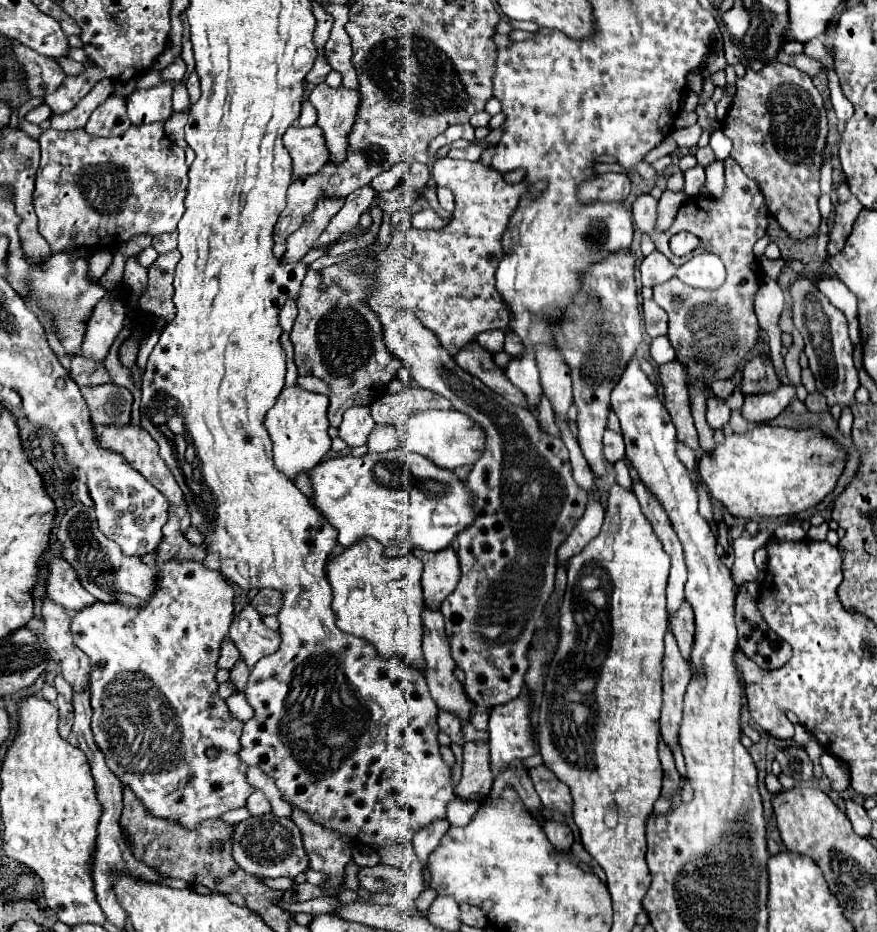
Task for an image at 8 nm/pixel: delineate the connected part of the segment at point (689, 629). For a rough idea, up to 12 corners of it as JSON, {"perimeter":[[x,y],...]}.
{"perimeter":[[689,603],[673,615],[671,631],[689,663],[695,633]]}

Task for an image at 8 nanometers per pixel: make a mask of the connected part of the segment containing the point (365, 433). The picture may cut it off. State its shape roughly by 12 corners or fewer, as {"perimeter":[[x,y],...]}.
{"perimeter":[[369,405],[351,407],[339,425],[349,447],[367,443],[375,421]]}

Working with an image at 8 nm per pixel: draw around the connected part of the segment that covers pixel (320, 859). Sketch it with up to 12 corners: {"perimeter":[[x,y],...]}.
{"perimeter":[[299,807],[291,821],[303,833],[310,868],[343,885],[353,841],[321,827]]}

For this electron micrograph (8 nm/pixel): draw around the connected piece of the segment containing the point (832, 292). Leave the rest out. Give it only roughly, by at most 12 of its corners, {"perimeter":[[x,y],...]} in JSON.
{"perimeter":[[839,281],[817,283],[819,291],[837,307],[849,325],[853,347],[861,342],[857,299]]}

